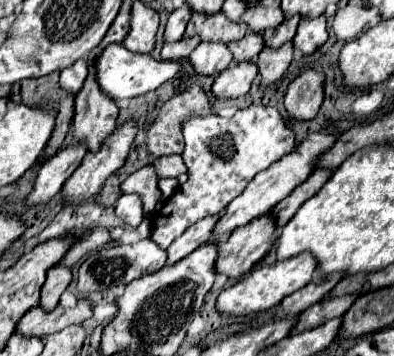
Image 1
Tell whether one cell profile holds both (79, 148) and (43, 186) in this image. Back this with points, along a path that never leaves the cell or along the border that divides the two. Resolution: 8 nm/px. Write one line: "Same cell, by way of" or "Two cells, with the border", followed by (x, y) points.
Same cell, by way of (42, 183)

